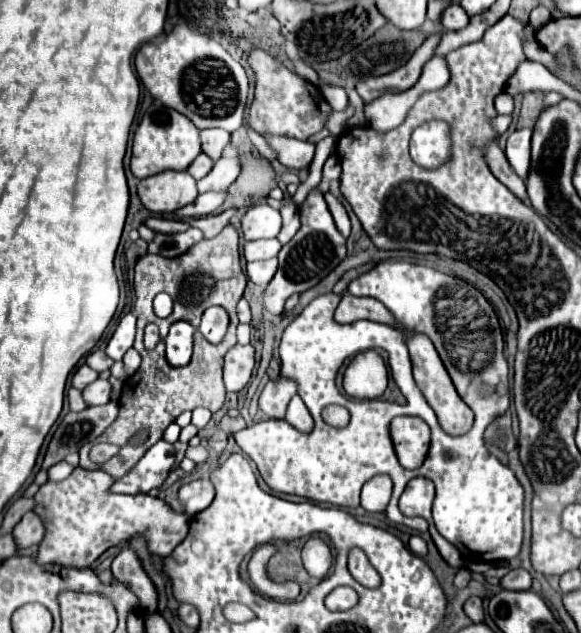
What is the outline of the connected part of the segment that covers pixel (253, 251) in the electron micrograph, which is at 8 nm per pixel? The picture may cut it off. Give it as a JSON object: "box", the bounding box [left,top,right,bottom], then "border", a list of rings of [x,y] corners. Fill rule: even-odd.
{"box":[244,238,282,262],"border":[[[272,238],[272,240],[254,240],[254,242],[246,242],[244,246],[244,258],[248,262],[252,260],[266,260],[266,258],[274,258],[280,252],[282,244]]]}

